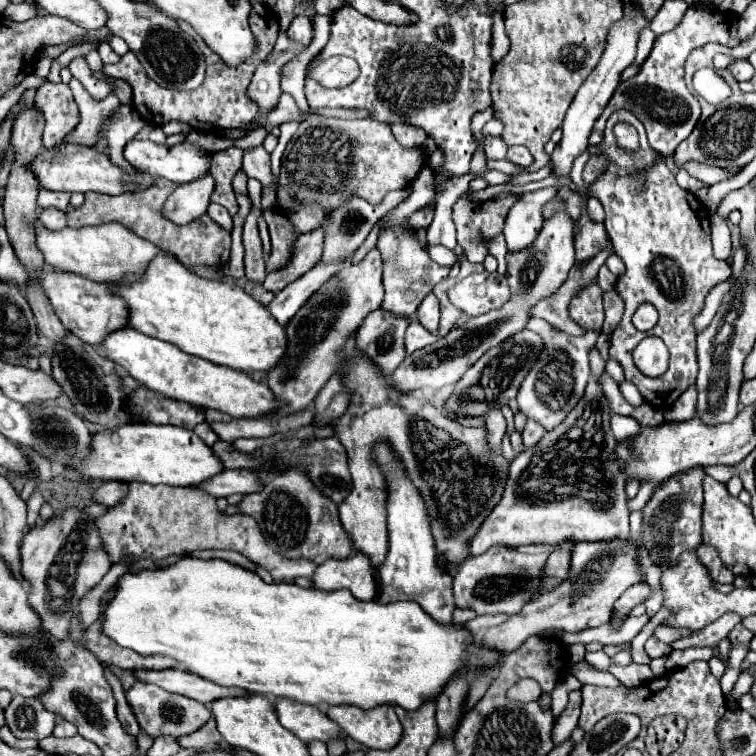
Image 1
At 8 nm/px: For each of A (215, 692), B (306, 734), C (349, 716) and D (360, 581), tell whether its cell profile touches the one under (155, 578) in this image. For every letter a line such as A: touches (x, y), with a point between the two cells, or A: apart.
A: touches (211, 680)
B: touches (297, 702)
C: touches (360, 707)
D: touches (349, 591)

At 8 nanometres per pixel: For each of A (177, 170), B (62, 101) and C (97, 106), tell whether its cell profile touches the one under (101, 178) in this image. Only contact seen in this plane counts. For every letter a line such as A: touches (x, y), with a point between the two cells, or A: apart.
A: touches (147, 172)
B: touches (53, 146)
C: touches (77, 143)

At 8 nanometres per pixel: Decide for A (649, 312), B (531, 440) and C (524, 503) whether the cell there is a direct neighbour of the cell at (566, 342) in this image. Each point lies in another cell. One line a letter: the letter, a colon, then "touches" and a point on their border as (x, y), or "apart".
A: apart
B: touches (538, 422)
C: touches (572, 409)

